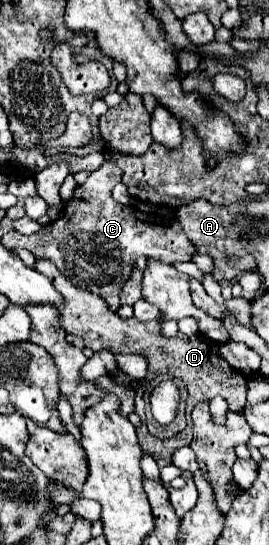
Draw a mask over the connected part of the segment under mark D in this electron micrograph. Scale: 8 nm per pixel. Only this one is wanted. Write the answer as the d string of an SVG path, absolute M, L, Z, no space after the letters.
M37 260L33 266L37 272L45 274L53 286L57 288L57 292L61 292L63 296L63 306L57 308L59 314L59 324L67 334L79 336L85 340L85 346L91 348L93 352L99 352L101 348L111 348L113 352L119 354L141 354L149 360L149 376L145 380L139 382L136 394L135 413L141 419L139 430L139 440L143 450L147 450L159 468L171 464L171 456L177 448L185 446L191 442L191 434L187 434L187 428L177 436L177 438L169 438L169 440L159 440L153 438L147 428L145 428L145 402L143 400L147 387L150 382L159 376L159 374L173 374L175 378L181 378L187 386L187 410L193 410L193 406L201 400L211 400L215 396L221 396L227 400L229 404L229 412L239 412L245 406L245 398L247 398L247 380L243 374L239 374L237 370L233 370L219 354L219 342L213 342L205 336L185 336L185 334L177 334L175 338L163 338L159 334L159 324L157 322L139 322L137 318L127 318L123 320L119 314L111 312L107 302L101 300L101 296L95 296L87 290L81 290L77 286L73 286L51 260Z

